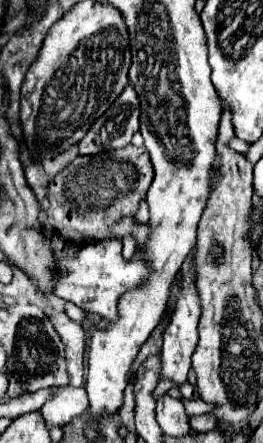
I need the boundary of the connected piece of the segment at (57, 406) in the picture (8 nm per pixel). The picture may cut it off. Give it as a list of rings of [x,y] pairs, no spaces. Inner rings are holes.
[[[62,386],[54,398],[42,406],[42,416],[48,426],[66,426],[74,416],[88,410],[88,396],[84,388]]]

